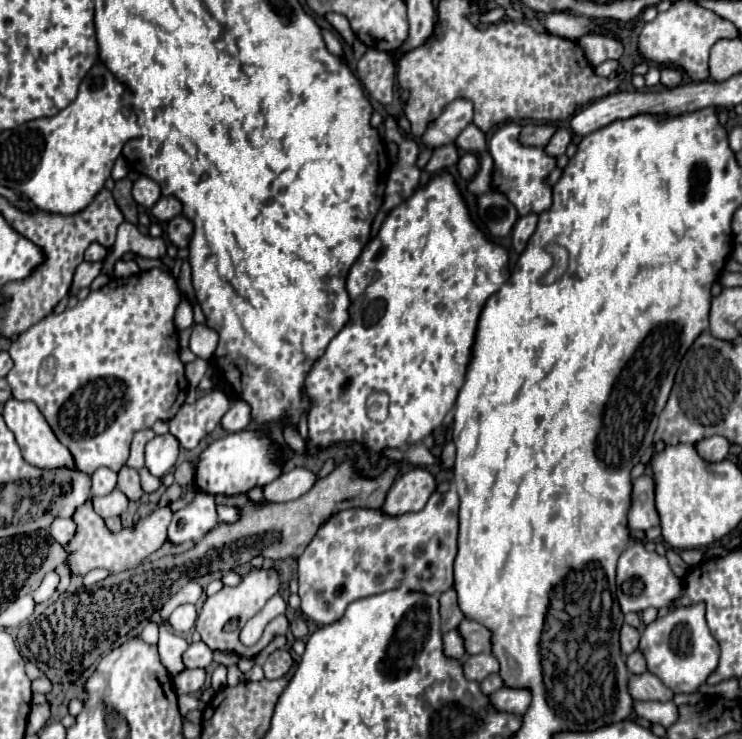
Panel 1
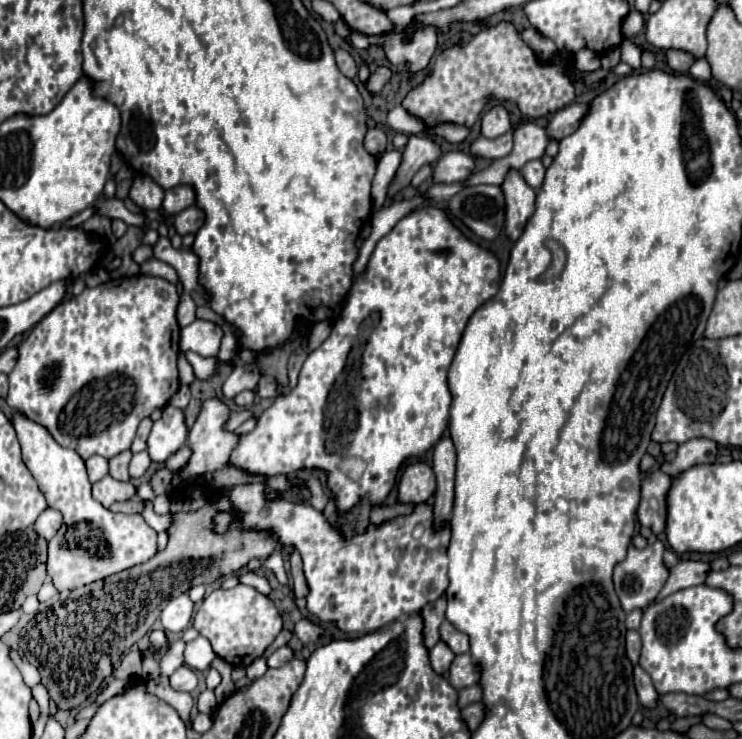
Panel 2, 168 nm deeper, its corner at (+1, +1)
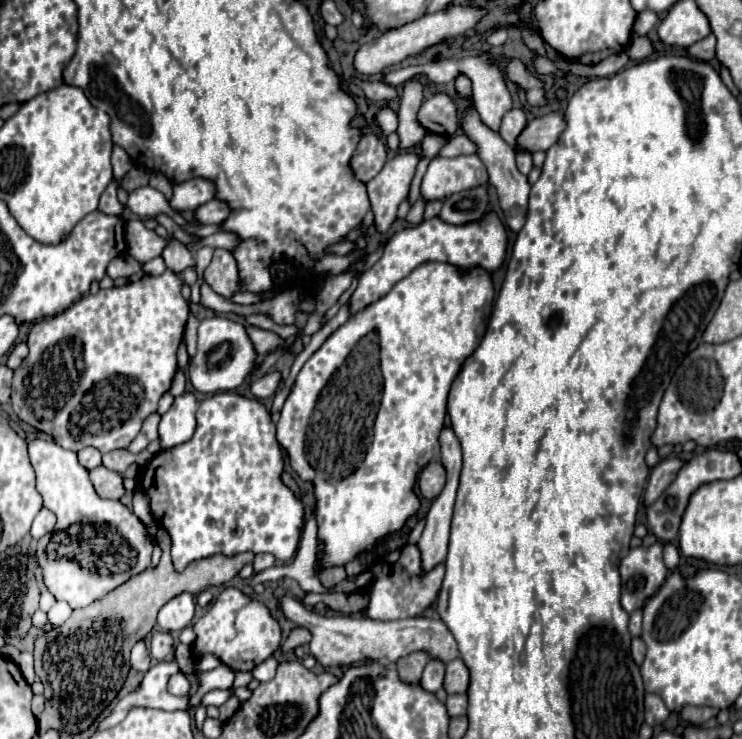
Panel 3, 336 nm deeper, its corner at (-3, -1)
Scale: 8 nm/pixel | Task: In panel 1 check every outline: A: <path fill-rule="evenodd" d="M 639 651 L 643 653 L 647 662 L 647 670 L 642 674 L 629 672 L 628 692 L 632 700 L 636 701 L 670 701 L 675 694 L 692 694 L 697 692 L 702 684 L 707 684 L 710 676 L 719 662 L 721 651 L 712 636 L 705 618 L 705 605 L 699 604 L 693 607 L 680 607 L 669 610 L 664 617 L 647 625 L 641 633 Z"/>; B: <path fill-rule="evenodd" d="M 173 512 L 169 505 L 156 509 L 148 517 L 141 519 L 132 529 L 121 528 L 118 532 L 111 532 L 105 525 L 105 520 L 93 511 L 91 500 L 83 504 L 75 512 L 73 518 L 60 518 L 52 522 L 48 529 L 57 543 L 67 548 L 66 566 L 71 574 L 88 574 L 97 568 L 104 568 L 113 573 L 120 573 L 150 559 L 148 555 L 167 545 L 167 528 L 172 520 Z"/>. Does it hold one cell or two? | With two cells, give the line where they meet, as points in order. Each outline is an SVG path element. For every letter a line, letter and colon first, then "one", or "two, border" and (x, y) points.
A: two, border (647, 669), (650, 673), (655, 674), (674, 694)
B: two, border (73, 518), (76, 529), (66, 546)

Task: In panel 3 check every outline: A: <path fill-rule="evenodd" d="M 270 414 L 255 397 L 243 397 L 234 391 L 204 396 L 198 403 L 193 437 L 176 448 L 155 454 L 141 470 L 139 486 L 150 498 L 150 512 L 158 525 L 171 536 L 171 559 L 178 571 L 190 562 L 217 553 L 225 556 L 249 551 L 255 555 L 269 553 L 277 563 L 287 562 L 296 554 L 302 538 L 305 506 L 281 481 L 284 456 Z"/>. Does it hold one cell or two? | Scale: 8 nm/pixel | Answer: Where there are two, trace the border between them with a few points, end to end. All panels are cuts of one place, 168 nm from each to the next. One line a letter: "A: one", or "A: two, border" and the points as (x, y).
A: one

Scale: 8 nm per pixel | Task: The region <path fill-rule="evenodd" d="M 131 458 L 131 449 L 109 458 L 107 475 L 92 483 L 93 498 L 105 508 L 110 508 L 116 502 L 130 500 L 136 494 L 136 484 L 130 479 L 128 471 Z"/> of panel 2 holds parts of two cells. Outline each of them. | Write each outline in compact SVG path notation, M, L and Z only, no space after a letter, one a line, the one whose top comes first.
M124 450L108 459L109 472L111 477L115 478L117 481L127 482L130 481L130 475L128 471L128 466L132 458L132 452L130 450Z
M107 473L100 481L92 483L92 495L105 508L120 501L130 500L136 494L136 484L133 480L117 481Z

